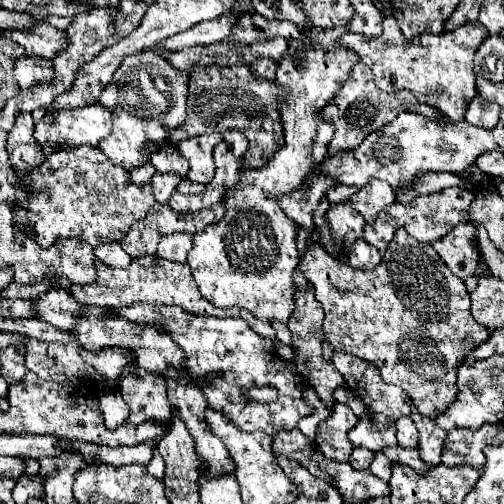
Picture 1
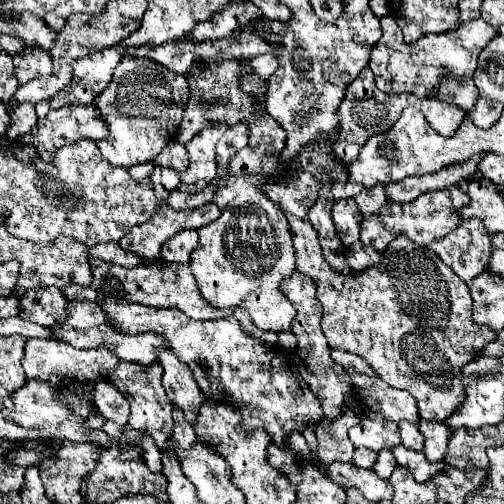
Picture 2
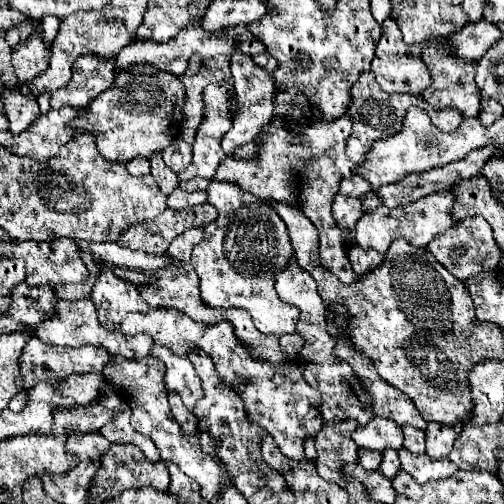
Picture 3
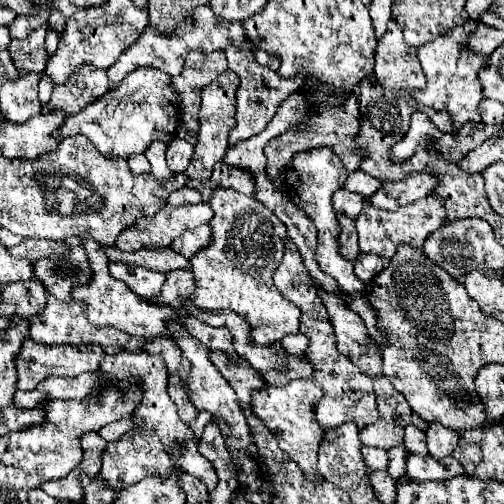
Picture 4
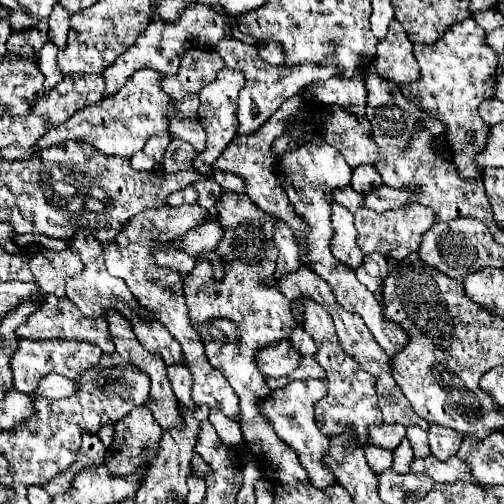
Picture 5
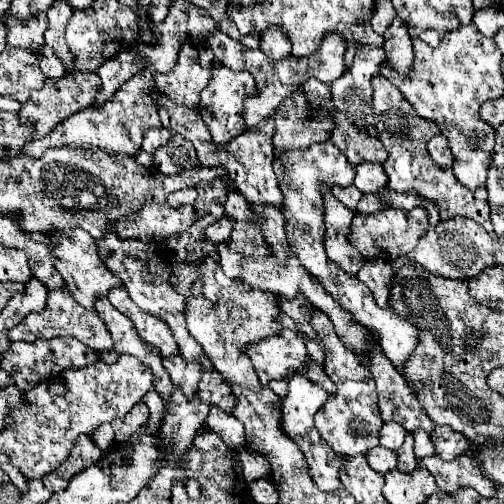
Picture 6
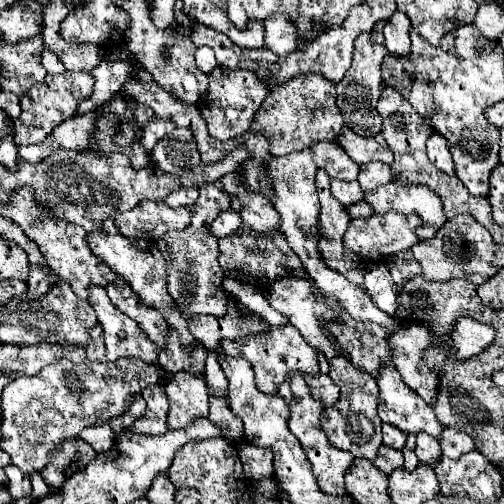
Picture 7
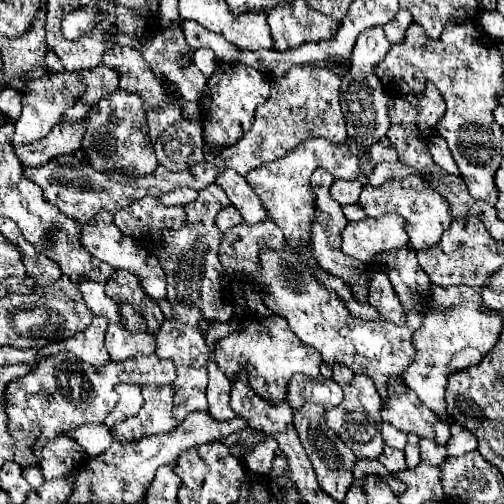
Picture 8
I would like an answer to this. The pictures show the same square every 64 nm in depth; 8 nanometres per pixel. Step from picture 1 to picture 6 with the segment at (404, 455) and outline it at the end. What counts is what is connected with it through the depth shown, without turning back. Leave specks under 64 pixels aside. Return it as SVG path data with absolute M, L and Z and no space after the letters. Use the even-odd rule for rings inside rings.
M430 456L424 460L418 460L420 468L426 468L440 490L444 492L454 492L462 486L472 486L476 488L478 494L490 498L496 492L496 484L492 484L480 470L478 470L478 462L476 458L470 456L462 456L456 460L442 460L440 456Z

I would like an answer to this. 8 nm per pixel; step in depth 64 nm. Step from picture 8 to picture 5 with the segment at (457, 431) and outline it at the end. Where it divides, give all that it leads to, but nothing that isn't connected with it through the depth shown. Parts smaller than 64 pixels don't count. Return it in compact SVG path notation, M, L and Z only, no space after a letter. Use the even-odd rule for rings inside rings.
M430 424L428 440L430 440L432 456L436 456L438 460L446 460L458 452L458 448L462 444L462 434L452 428Z

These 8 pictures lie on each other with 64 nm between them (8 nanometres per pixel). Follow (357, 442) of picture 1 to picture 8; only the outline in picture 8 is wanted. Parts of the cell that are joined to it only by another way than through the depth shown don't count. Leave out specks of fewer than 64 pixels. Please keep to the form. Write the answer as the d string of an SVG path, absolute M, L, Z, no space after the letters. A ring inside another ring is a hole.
M382 422L382 438L384 438L386 446L398 448L398 450L404 450L404 446L406 446L406 432L392 428L392 424L388 424L388 422Z

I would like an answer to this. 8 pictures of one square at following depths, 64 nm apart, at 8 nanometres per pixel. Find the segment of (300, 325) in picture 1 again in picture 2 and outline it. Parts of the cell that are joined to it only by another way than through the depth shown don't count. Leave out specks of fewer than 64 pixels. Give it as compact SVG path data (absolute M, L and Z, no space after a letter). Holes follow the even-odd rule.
M294 272L290 276L290 280L284 280L282 292L288 296L288 300L296 308L296 318L294 318L290 330L298 338L298 346L294 350L294 354L298 358L298 362L296 362L298 372L306 380L306 384L312 388L316 398L320 400L324 416L326 418L336 418L336 416L340 416L340 410L344 406L344 396L352 394L352 382L350 382L346 370L330 358L330 346L328 346L328 342L322 334L322 328L320 328L322 306L316 298L316 284L308 276L304 276L300 272Z

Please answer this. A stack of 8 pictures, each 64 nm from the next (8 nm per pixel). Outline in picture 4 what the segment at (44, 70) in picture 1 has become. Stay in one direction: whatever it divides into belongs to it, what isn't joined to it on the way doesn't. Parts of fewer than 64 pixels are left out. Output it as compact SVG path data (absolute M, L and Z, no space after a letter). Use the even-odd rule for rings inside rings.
M40 26L30 36L10 42L8 50L12 54L14 66L20 72L38 72L40 74L46 68L48 50L44 46L44 36L46 36L46 28Z

